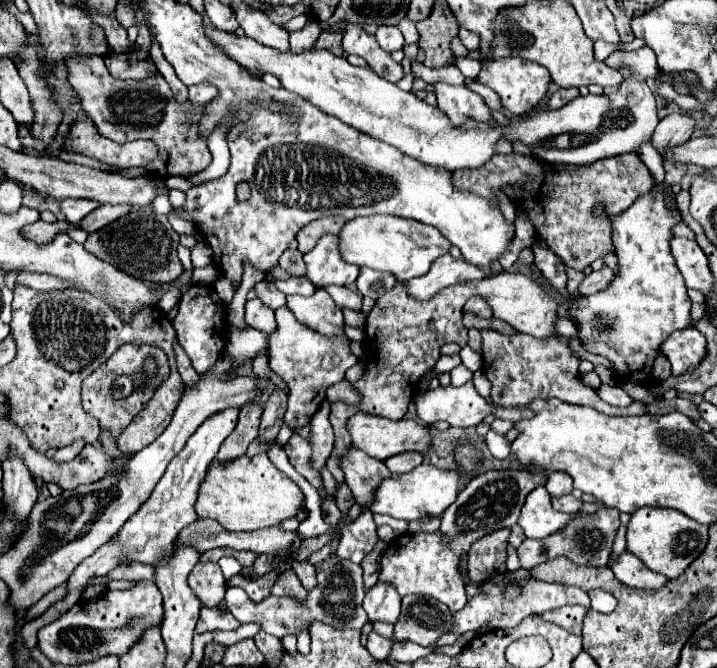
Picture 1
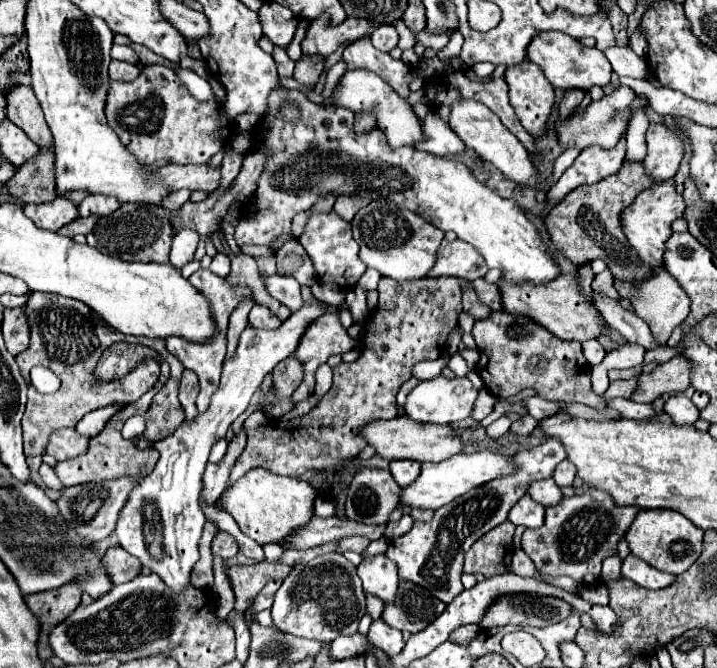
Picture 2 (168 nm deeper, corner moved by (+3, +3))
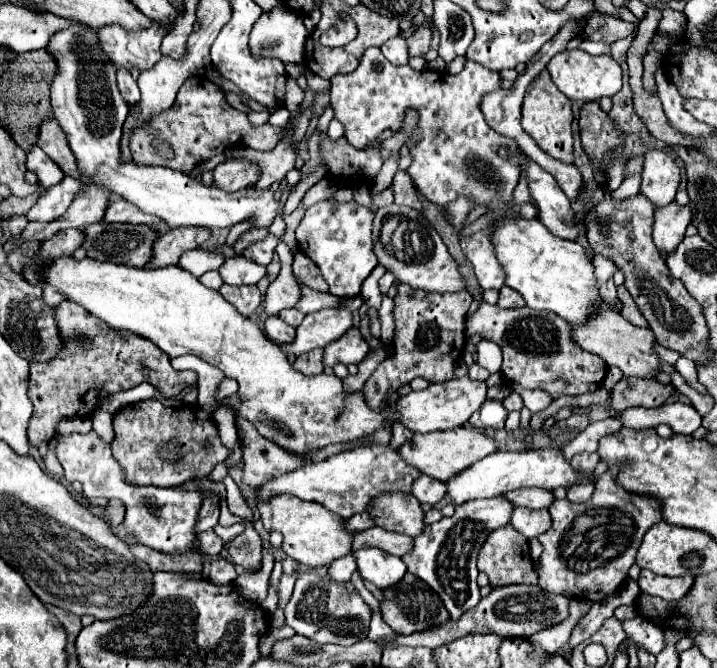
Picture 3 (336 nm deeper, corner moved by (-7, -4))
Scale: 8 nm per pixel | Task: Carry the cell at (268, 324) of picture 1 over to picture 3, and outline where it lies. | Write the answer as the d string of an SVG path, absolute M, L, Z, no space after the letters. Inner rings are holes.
M269 316L265 320L265 334L269 340L283 344L283 342L291 342L295 336L295 328L291 328L289 324L285 324L279 316Z

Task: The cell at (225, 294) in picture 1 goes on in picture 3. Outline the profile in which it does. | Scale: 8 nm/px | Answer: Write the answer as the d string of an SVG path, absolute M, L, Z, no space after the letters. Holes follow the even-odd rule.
M289 308L289 310L283 310L283 312L279 312L279 318L283 320L283 322L287 322L289 326L299 326L301 322L303 322L303 312L299 312L297 308Z

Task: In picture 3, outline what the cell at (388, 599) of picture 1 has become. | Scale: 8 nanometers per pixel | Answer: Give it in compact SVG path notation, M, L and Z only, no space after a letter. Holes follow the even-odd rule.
M363 548L355 552L357 568L363 580L385 590L405 576L405 564L399 556L391 556L379 548Z

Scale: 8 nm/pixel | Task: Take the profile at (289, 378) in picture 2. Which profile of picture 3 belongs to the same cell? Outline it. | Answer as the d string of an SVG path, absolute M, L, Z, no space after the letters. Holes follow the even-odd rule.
M311 350L307 352L305 356L299 356L299 360L293 362L295 370L303 372L305 376L317 376L317 374L323 374L323 364L321 364L321 354L323 350Z

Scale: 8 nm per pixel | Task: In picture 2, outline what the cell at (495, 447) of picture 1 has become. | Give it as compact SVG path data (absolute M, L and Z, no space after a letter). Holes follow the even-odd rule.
M499 417L497 421L493 421L493 423L487 427L487 435L489 435L491 439L499 439L499 437L503 437L503 435L509 431L509 427L511 427L511 419L509 419L509 417Z

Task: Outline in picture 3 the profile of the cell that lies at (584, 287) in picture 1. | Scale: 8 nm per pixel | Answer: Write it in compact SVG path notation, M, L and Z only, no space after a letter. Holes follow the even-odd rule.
M617 286L617 292L619 292L619 300L623 302L621 316L627 318L627 320L629 320L631 324L635 324L635 326L643 326L643 328L647 328L647 320L641 316L637 304L633 302L633 298L631 298L631 294L625 290L625 286Z

